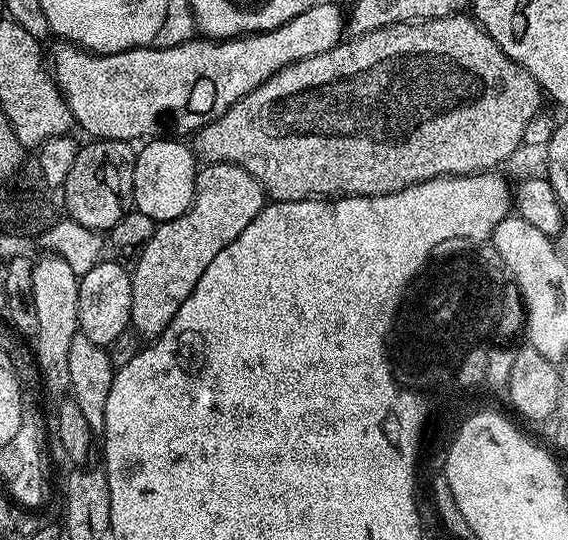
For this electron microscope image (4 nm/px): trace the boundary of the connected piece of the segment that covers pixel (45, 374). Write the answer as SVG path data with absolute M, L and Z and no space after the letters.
M46 254L33 264L31 293L35 309L35 330L31 335L31 350L37 361L40 382L45 382L45 387L51 394L61 397L70 390L71 372L67 360L71 354L71 341L79 334L79 277L67 265L63 256Z

